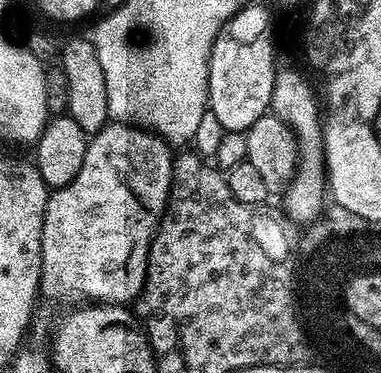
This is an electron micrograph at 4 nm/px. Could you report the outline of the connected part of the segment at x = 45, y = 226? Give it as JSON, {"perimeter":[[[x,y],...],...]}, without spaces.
{"perimeter":[[[112,120],[89,137],[78,176],[74,176],[70,184],[53,189],[48,195],[42,224],[40,294],[43,297],[52,302],[72,302],[68,304],[80,304],[85,300],[92,304],[135,303],[144,290],[152,238],[168,207],[173,161],[173,147],[160,135],[138,126]]]}

